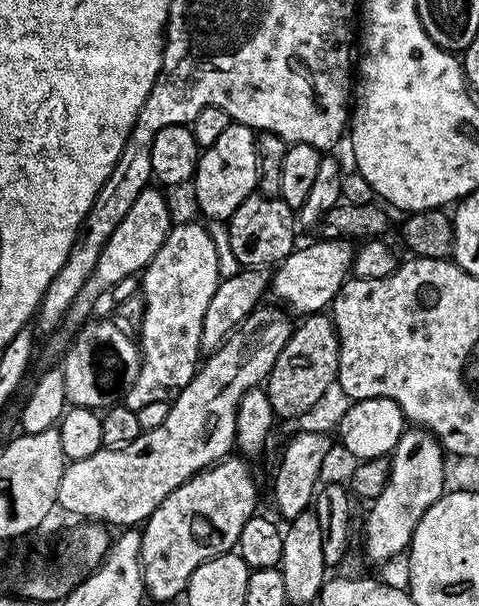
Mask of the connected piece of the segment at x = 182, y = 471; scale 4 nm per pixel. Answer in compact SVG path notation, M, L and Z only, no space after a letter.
M257 306L251 315L246 316L233 333L227 337L218 350L209 354L197 370L196 376L182 389L175 399L171 400L168 412L164 415L164 423L157 427L141 430L138 441L130 441L125 447L105 447L85 459L73 459L62 473L62 481L58 481L59 510L69 511L77 515L77 520L99 521L116 529L132 529L143 524L145 519L178 489L190 477L199 475L208 467L222 459L229 458L236 441L235 417L239 401L252 388L259 388L267 380L274 369L274 361L278 361L278 353L286 345L292 335L293 320L284 319L283 310L275 311L272 307Z

